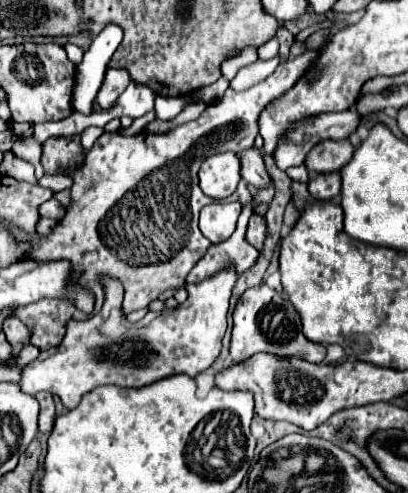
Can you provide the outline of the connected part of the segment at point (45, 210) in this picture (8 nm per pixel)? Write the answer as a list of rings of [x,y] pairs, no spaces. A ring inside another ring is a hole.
[[[51,198],[39,206],[39,216],[45,216],[45,218],[59,220],[59,218],[63,218],[63,212],[65,212],[65,206],[61,206],[55,198]]]

